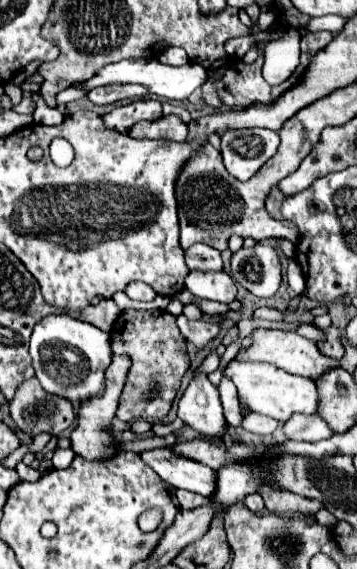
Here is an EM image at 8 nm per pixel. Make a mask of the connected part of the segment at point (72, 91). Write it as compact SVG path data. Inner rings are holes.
M66 88L66 90L62 90L58 96L56 96L56 106L60 106L60 104L66 104L66 102L72 102L72 100L78 100L80 96L84 96L86 92L82 92L82 90L76 90L76 88Z

